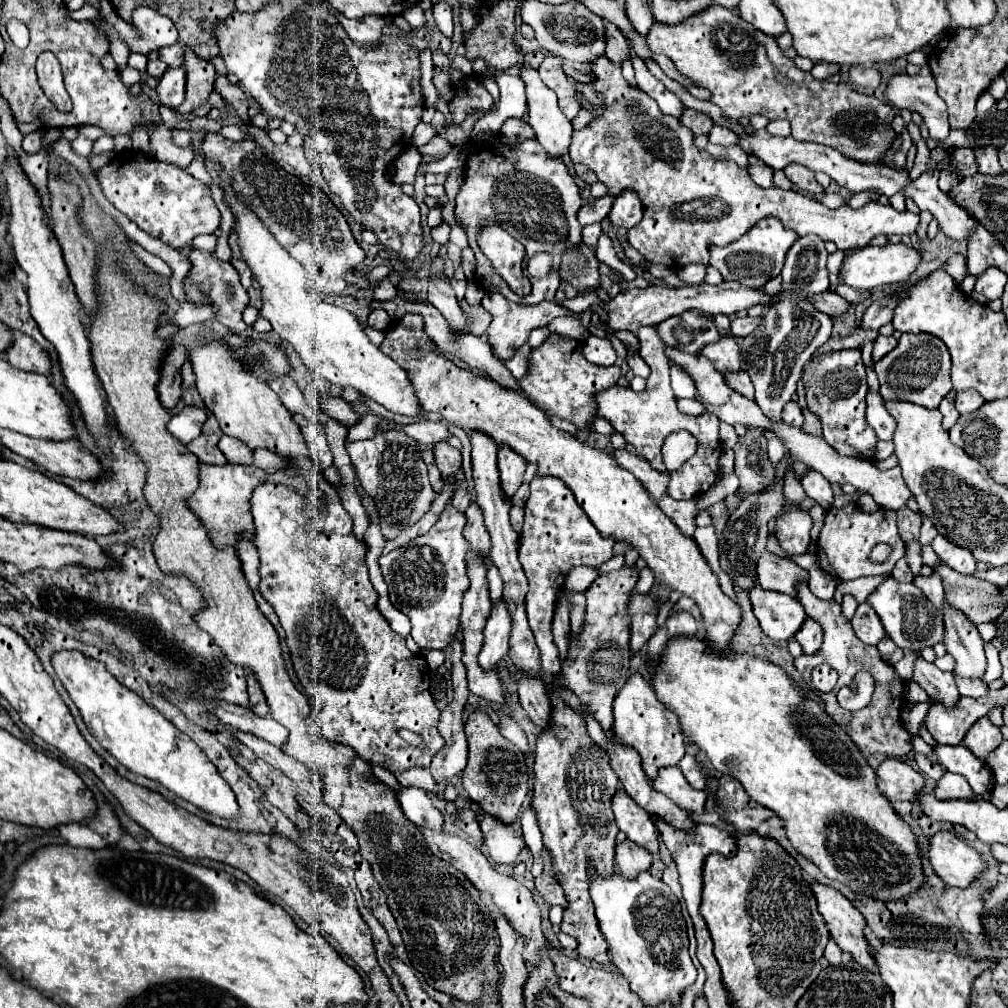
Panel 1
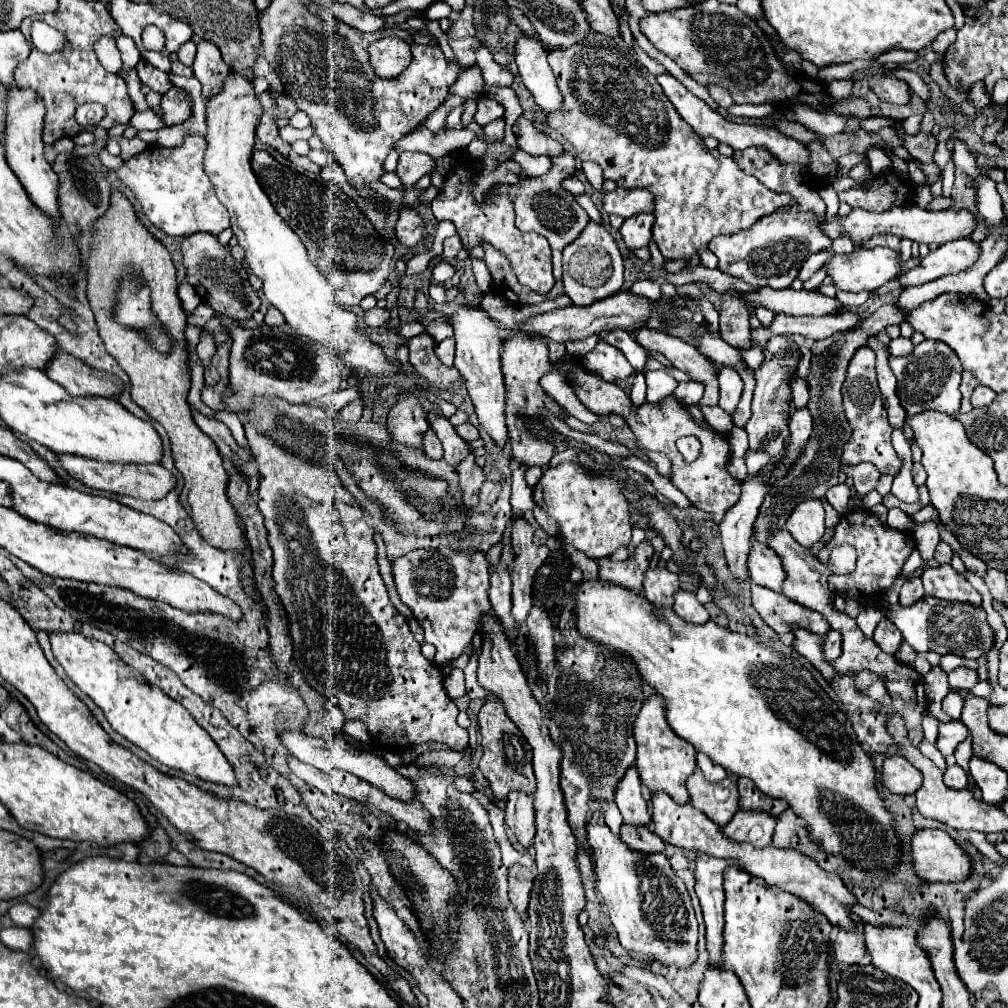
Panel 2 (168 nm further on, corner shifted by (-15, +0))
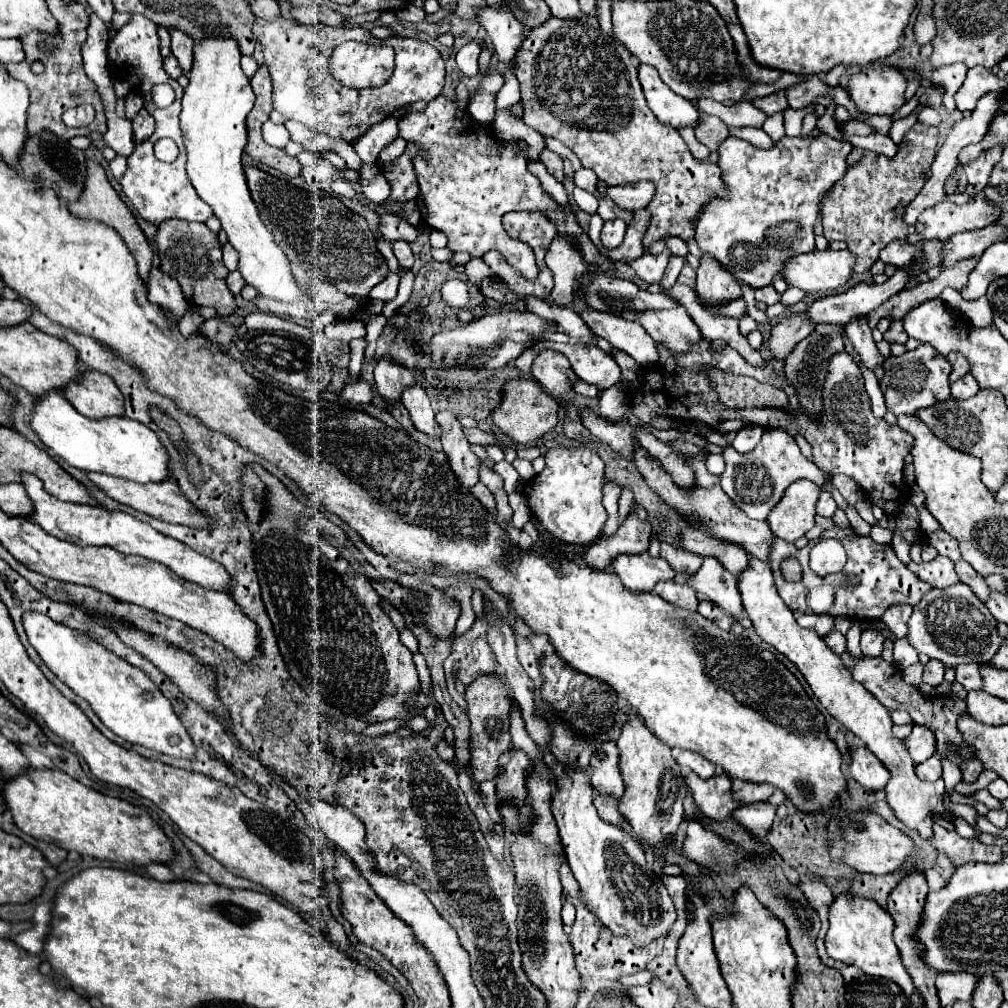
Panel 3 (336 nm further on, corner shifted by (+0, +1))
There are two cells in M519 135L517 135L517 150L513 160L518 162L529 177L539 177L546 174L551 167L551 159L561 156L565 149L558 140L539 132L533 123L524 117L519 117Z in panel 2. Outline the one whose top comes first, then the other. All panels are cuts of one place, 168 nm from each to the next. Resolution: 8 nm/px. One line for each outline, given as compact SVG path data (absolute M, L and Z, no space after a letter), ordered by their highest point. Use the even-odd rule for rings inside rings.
M519 117L519 135L517 135L517 149L522 150L531 156L548 156L552 159L561 156L565 149L558 140L539 132L534 128L533 123L524 117Z
M517 149L512 158L514 162L518 162L521 168L529 175L529 177L539 177L546 174L551 167L551 159L548 156L531 156L530 154Z

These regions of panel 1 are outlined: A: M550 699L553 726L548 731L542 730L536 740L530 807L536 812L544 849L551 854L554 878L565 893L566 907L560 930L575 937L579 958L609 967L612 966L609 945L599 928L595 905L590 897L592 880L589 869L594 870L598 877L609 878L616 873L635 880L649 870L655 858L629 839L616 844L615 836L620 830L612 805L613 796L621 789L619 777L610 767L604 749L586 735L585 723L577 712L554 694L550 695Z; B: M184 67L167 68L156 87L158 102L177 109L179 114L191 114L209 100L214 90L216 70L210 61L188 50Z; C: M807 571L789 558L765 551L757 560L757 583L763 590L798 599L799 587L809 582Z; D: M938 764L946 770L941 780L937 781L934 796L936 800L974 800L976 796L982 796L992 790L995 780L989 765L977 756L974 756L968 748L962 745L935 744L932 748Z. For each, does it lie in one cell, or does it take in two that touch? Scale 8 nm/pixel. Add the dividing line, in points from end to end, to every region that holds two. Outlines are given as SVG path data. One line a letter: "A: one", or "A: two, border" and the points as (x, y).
A: two, border (616, 844), (614, 851), (615, 872)
B: two, border (184, 67), (186, 78), (184, 97), (176, 108)
C: one
D: two, border (946, 772), (951, 771), (962, 775), (976, 795)

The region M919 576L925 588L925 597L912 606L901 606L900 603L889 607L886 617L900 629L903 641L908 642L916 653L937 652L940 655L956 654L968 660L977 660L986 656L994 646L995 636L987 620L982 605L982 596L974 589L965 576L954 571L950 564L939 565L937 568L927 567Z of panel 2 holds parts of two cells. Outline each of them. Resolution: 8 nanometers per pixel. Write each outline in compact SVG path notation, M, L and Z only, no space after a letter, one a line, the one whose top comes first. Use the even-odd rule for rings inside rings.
M950 564L939 565L937 568L927 567L921 575L919 577L925 588L925 597L965 602L981 607L982 596L965 576L956 573Z
M924 597L908 607L894 604L886 613L886 617L900 629L903 641L908 642L916 653L956 654L968 660L986 656L995 644L994 632L986 616L982 607L933 597Z

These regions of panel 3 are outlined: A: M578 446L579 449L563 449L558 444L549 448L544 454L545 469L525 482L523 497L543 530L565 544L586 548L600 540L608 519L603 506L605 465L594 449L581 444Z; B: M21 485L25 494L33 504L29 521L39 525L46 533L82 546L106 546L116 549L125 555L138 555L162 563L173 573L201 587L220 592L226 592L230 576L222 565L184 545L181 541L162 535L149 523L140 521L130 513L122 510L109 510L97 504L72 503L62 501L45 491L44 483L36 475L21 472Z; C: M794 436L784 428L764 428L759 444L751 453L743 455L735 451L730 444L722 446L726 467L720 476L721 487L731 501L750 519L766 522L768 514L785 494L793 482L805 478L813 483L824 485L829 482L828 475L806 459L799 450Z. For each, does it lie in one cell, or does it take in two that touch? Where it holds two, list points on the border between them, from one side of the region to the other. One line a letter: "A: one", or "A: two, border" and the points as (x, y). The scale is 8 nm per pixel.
A: one
B: one
C: one

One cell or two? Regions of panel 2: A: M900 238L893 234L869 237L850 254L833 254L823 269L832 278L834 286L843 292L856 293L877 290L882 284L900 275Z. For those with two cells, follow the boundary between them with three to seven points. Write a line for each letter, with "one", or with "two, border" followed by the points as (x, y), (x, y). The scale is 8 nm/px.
A: two, border (860, 246), (867, 248), (885, 246), (899, 253)

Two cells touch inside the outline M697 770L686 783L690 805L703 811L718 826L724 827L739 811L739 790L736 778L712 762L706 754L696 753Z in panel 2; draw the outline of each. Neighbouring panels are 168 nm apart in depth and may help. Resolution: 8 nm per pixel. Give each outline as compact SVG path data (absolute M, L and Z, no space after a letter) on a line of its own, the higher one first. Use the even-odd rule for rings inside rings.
M700 752L696 753L697 769L700 769L706 777L708 782L721 782L724 778L729 777L728 771L722 768L719 764L712 762L711 758L708 758L706 754Z
M697 769L689 776L686 787L690 805L703 811L718 826L724 827L739 811L739 790L734 776L713 783Z

